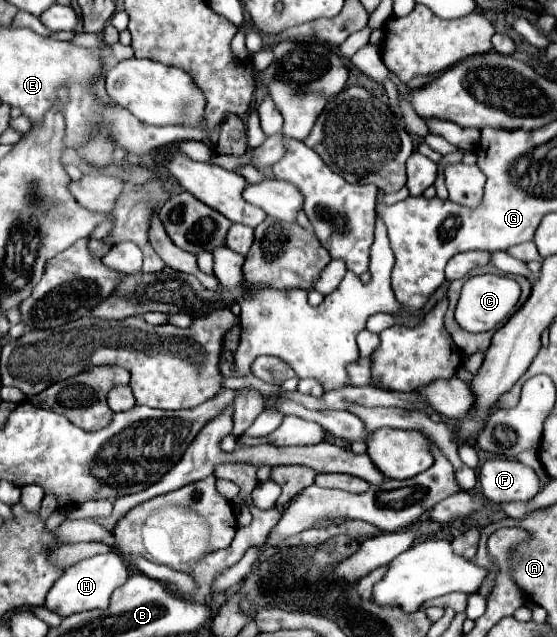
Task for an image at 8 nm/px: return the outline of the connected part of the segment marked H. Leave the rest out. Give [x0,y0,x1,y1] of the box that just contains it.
[45,551,129,617]

